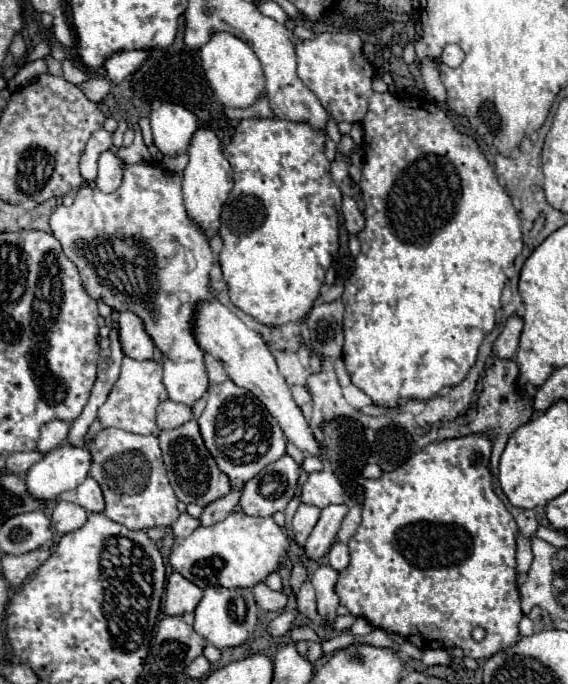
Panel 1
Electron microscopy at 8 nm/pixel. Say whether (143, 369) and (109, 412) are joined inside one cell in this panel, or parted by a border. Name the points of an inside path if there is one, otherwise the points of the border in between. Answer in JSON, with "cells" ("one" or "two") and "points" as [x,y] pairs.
{"cells":"one","points":[[125,390]]}

